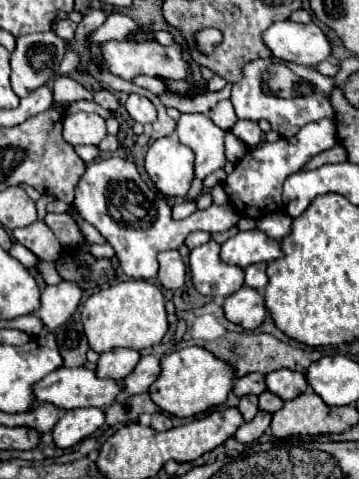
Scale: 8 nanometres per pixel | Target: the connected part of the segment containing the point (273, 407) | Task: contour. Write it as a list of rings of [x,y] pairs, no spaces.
[[[269,390],[259,396],[259,410],[263,410],[263,412],[275,414],[277,410],[281,410],[281,406],[283,406],[283,400],[277,394],[269,392]]]

